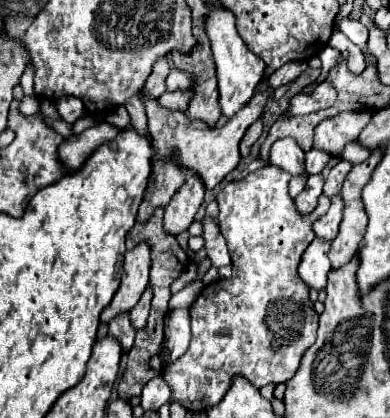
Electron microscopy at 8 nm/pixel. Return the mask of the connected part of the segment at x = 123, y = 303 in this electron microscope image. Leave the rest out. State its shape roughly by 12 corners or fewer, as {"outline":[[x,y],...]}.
{"outline":[[148,242],[126,252],[120,288],[100,314],[132,310],[148,286]]}

